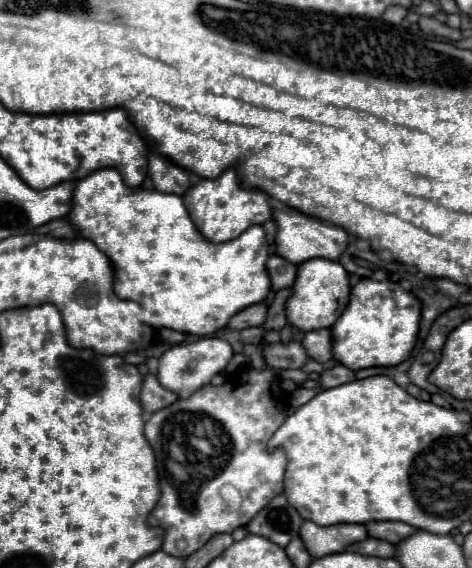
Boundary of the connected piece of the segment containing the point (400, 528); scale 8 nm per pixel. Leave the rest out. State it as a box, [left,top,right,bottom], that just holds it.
[365,522,417,544]

